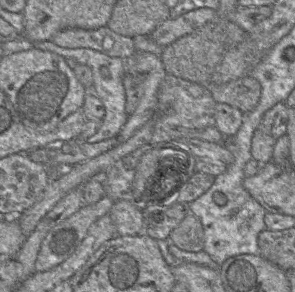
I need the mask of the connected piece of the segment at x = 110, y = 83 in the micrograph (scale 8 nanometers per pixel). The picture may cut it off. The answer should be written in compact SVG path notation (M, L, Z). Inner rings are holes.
M51 41L31 43L31 46L36 49L58 54L66 60L73 59L77 63L86 65L92 70L93 80L91 92L102 102L105 114L98 131L88 138L86 142L94 144L117 137L129 117L125 110L126 96L123 86L124 60L117 57L109 57L103 53L88 48L62 48Z

